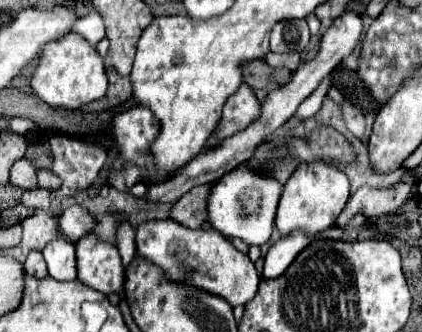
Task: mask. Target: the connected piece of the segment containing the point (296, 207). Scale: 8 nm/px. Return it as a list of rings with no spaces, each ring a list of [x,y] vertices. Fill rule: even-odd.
[[[317,161],[315,165],[301,165],[283,187],[275,215],[275,227],[279,229],[281,237],[291,235],[293,231],[303,231],[309,237],[319,235],[335,225],[347,201],[349,201],[349,181],[337,165],[329,165],[325,161]]]

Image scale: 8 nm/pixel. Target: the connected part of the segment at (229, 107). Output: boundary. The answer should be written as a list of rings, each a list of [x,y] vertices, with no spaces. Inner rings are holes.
[[[241,83],[239,89],[227,99],[225,107],[223,107],[223,119],[219,123],[219,137],[231,137],[237,131],[245,129],[247,125],[251,125],[251,121],[255,121],[255,117],[259,117],[259,105],[261,101],[251,95],[251,89],[247,83]]]

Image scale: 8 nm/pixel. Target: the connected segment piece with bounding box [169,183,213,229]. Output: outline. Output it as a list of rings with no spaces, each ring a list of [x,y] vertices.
[[[207,183],[207,185],[197,185],[195,189],[191,189],[189,193],[185,193],[171,209],[169,217],[185,227],[191,227],[191,229],[199,229],[201,223],[207,221],[207,209],[205,209],[205,203],[207,203],[207,193],[211,191],[211,185],[213,183]]]

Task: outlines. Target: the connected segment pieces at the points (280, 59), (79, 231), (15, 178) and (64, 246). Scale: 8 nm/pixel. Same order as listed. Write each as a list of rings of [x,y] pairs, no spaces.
[[[267,53],[267,55],[265,55],[265,61],[267,61],[267,65],[271,65],[271,67],[297,69],[297,67],[299,67],[299,53],[285,53],[285,55]]]
[[[67,207],[61,215],[59,229],[73,241],[81,239],[93,227],[93,217],[85,207]]]
[[[19,159],[11,167],[11,185],[17,185],[21,189],[35,189],[37,187],[35,167],[27,159]]]
[[[55,239],[43,249],[49,275],[57,281],[75,279],[75,245],[65,239]]]

